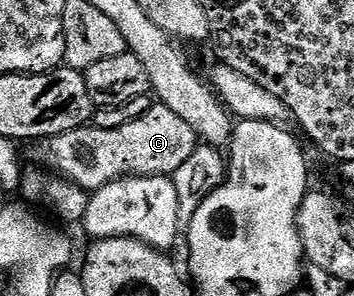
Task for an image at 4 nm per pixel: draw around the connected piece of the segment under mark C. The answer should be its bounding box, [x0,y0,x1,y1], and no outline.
[44,105,198,193]

